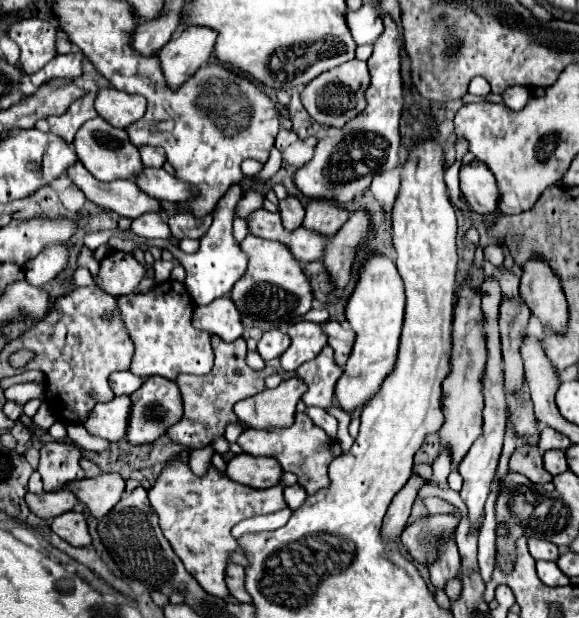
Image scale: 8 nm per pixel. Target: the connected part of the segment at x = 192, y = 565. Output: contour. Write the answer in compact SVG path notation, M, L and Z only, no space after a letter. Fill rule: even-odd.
M178 454L164 466L158 480L148 490L148 498L160 518L166 540L172 544L184 568L192 572L198 584L216 598L226 598L230 594L224 576L230 564L230 554L240 552L240 546L230 530L240 520L272 514L286 508L280 484L266 490L240 486L220 474L214 466L208 466L208 472L204 476L196 476L190 470L190 464Z

